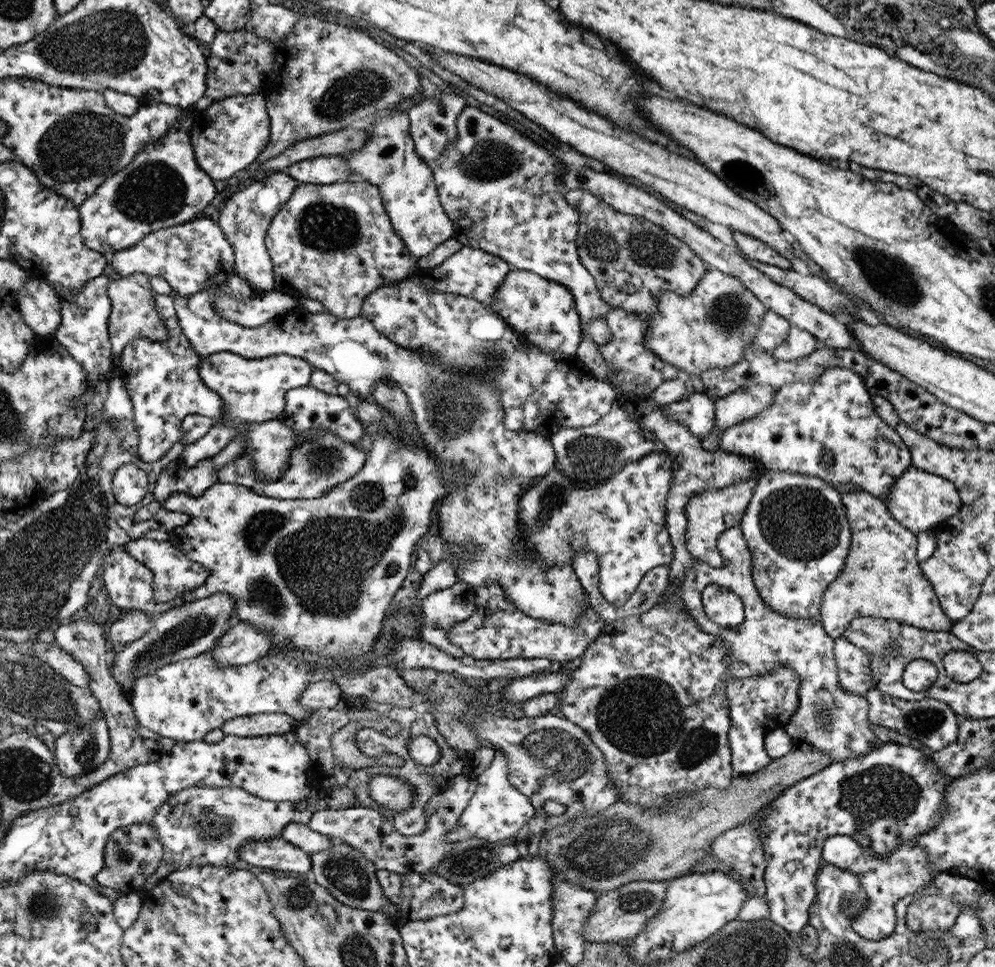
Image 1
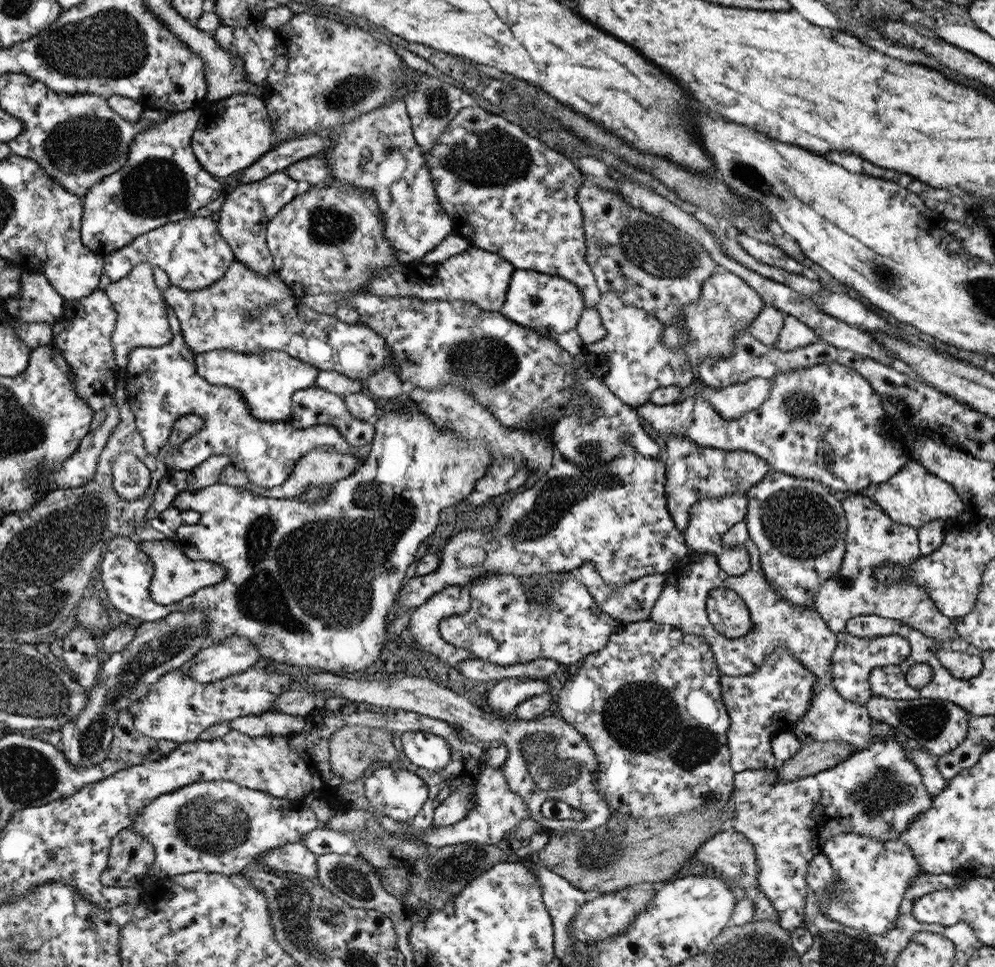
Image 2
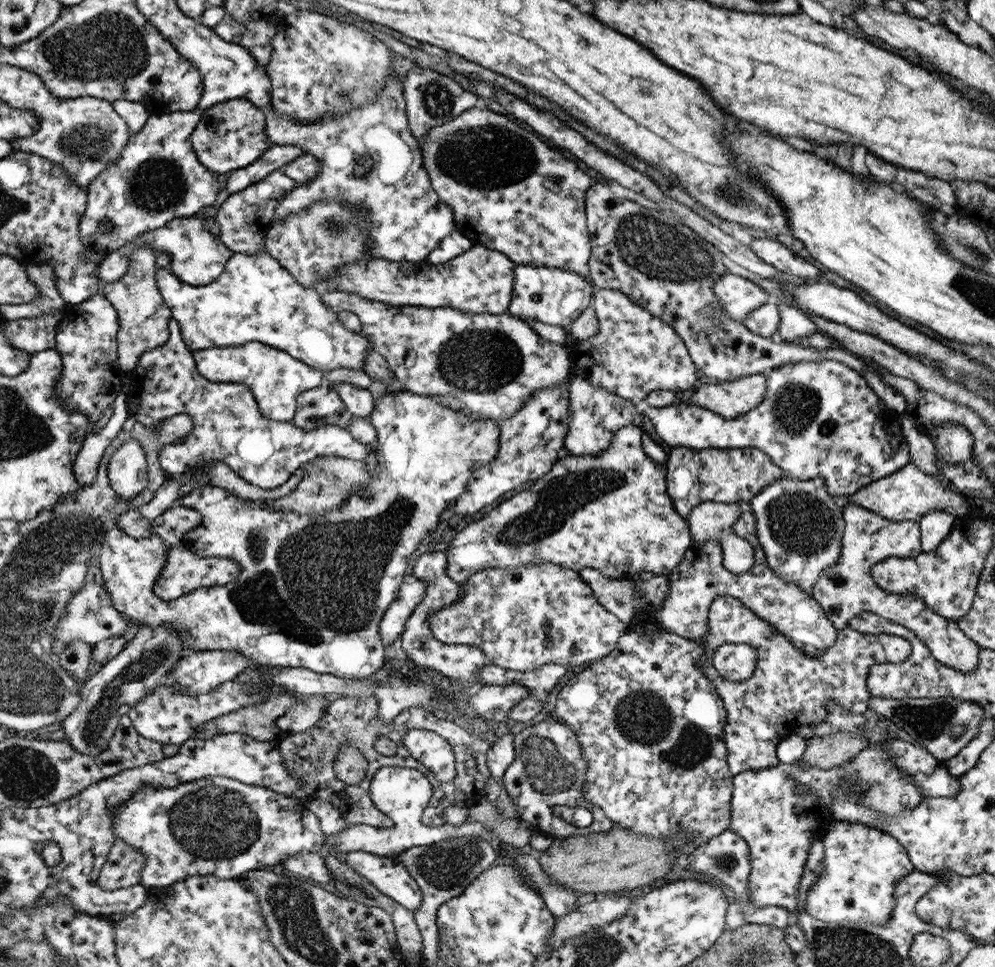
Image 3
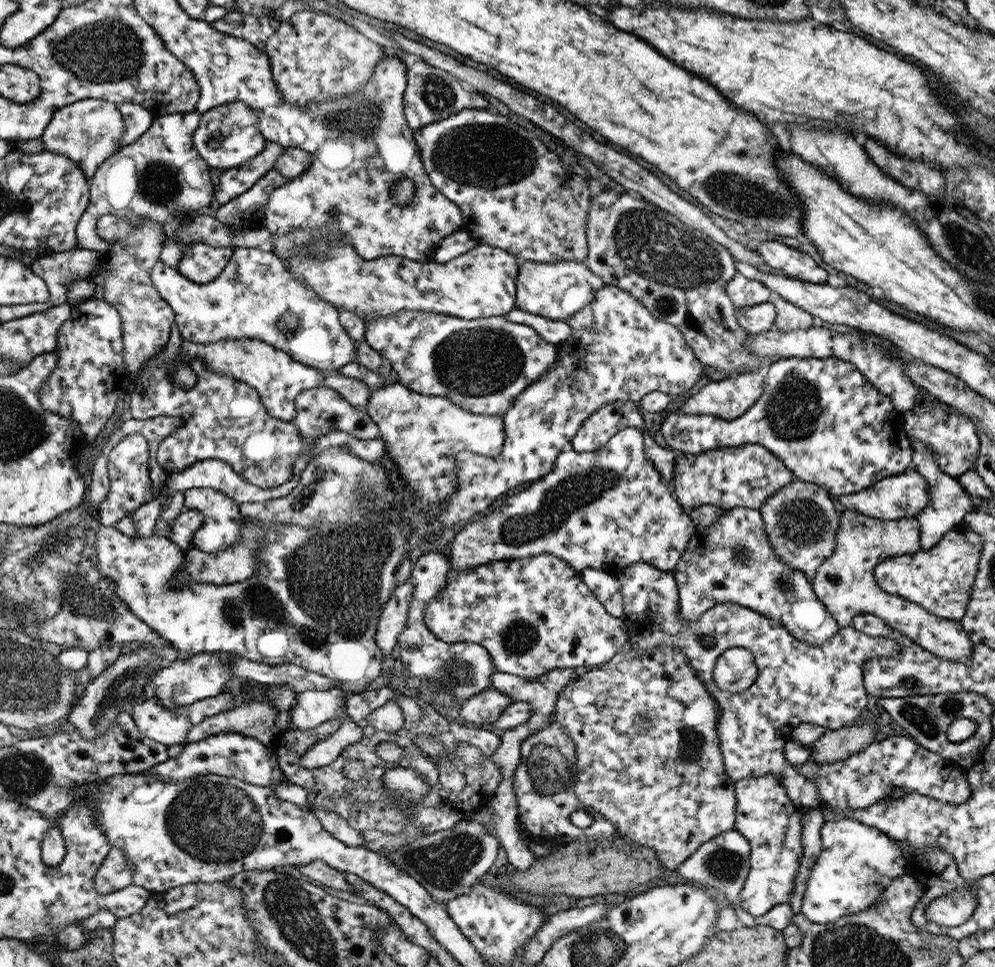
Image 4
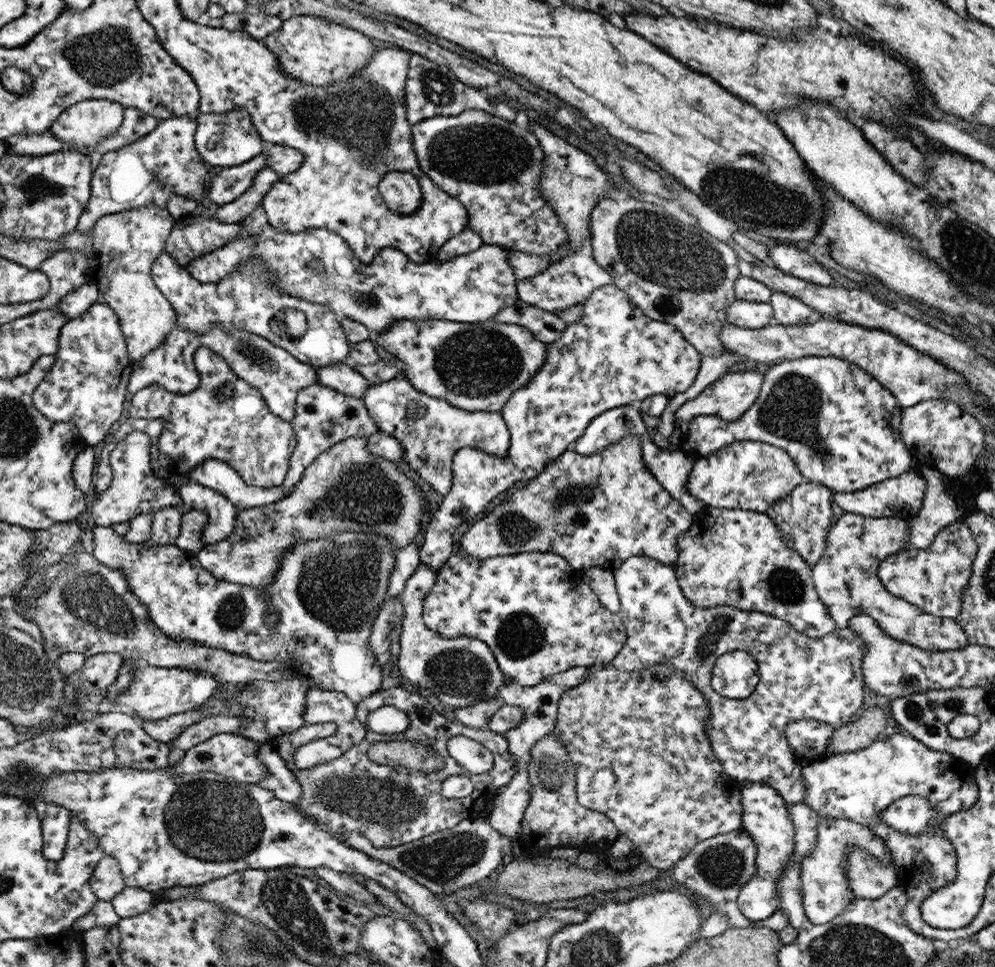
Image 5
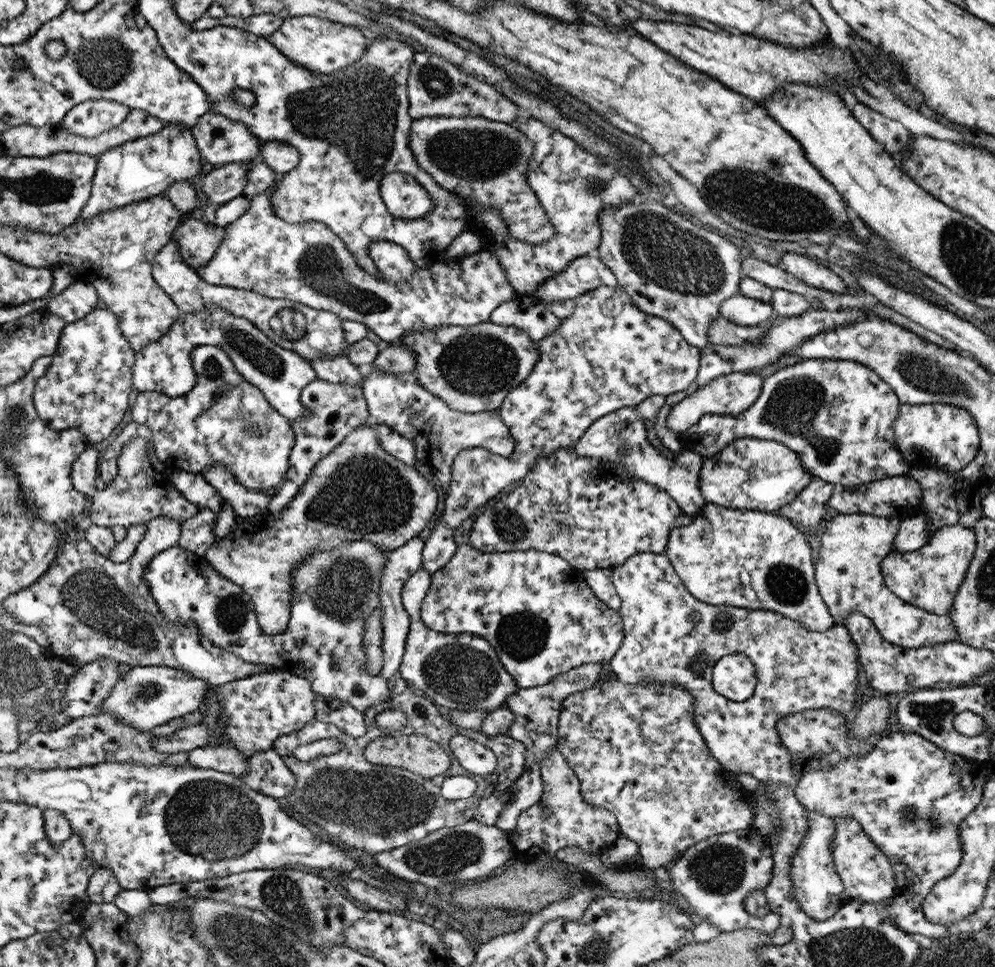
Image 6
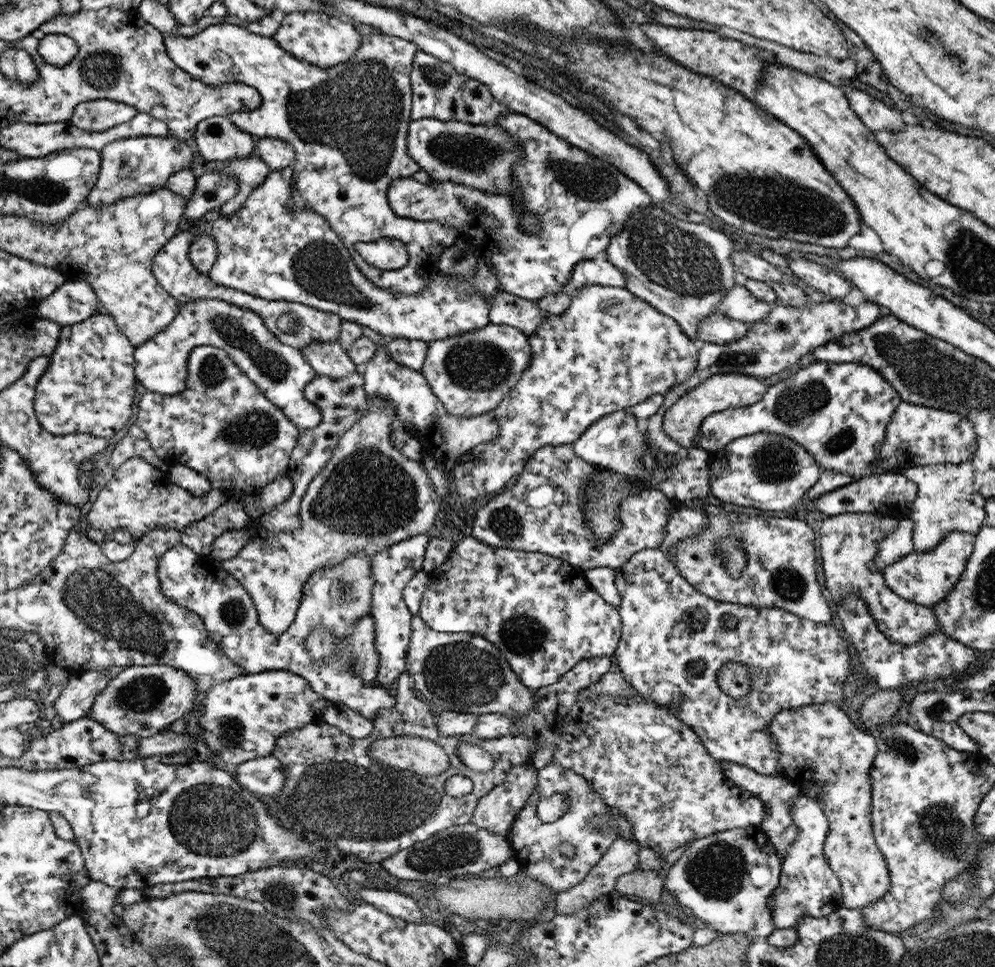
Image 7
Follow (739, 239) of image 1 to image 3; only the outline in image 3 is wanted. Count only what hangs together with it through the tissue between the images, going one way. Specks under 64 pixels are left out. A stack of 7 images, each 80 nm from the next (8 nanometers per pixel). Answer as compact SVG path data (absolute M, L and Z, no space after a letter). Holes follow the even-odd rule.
M774 238L753 239L749 248L756 254L757 259L761 259L765 264L785 274L793 274L801 278L815 278L819 275L821 278L821 273L817 268L797 257Z

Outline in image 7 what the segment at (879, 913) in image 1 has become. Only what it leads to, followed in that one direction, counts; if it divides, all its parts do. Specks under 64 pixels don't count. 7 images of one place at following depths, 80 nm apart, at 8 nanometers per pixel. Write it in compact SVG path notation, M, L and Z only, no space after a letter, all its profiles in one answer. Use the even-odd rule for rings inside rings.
M798 795L790 806L790 815L798 831L782 858L778 885L767 897L767 908L774 929L796 928L799 917L821 918L842 906L842 890L838 878L827 864L822 851L828 833L828 822L823 816L821 805L812 798Z

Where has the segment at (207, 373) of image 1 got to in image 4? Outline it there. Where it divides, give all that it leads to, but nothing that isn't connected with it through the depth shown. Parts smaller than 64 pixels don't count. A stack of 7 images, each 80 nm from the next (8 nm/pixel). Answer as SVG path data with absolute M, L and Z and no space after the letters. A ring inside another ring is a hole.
M234 338L233 340L221 340L209 344L195 344L183 340L180 344L180 356L176 360L168 362L168 377L182 389L190 389L196 376L188 366L188 360L203 358L211 373L231 376L241 382L246 382L258 392L258 397L265 410L273 418L282 421L290 421L296 416L295 400L302 391L323 384L323 373L318 369L305 366L297 362L285 351L277 350L269 343L253 338Z

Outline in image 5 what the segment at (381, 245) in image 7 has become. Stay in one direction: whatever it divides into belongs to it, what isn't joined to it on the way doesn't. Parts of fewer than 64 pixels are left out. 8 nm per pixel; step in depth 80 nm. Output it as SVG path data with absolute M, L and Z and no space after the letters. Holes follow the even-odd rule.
M263 206L239 222L242 232L229 244L213 250L211 254L203 254L189 261L185 267L192 277L201 283L218 283L233 271L253 269L256 271L258 260L262 260L262 273L268 275L270 283L281 293L294 296L310 303L322 304L336 313L338 320L351 319L363 324L373 334L385 333L393 321L403 320L446 320L471 324L483 322L495 316L506 306L511 306L518 299L516 295L515 277L508 263L507 254L498 246L483 244L462 256L443 262L417 264L405 257L405 254L393 248L381 249L367 264L362 263L352 254L351 247L329 229L306 228L301 232L276 230L268 222Z

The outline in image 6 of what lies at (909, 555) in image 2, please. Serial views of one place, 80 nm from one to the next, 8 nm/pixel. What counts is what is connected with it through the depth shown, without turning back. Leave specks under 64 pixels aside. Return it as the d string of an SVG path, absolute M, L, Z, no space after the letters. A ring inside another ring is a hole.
M837 514L823 522L819 530L819 551L815 560L814 583L836 623L856 610L865 615L881 638L903 648L935 646L958 640L957 631L947 615L929 614L892 594L881 578L880 562L892 550L898 520L869 514Z

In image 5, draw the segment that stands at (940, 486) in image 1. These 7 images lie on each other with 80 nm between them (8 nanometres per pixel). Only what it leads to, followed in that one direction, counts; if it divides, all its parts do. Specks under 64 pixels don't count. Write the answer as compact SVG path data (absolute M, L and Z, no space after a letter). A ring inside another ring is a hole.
M910 468L904 474L894 478L887 478L885 481L867 486L863 490L851 493L833 493L832 501L843 510L851 514L870 518L897 518L909 522L915 517L922 507L926 490L925 480L918 472Z

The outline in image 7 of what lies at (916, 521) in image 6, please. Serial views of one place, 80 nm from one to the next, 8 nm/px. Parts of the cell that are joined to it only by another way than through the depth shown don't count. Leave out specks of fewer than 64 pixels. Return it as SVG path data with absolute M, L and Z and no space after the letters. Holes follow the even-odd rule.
M907 519L898 520L893 533L881 538L878 544L875 564L882 570L889 563L898 561L913 551L913 524Z

